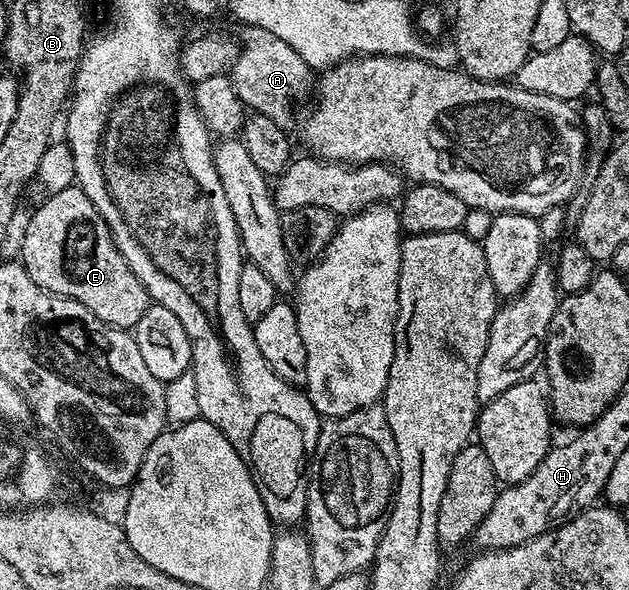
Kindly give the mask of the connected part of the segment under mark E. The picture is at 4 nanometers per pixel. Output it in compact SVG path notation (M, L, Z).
M78 185L65 188L42 200L44 202L36 208L35 215L28 220L27 227L23 230L21 261L29 276L33 276L33 280L37 280L37 284L41 284L41 288L49 292L77 300L77 304L85 304L85 308L89 308L89 312L93 312L97 320L130 331L141 320L149 305L147 289L141 284L141 280L137 280L137 276L133 276L129 264L125 264L125 256L121 256L101 212L93 208L93 200L89 200L89 196L85 196Z

